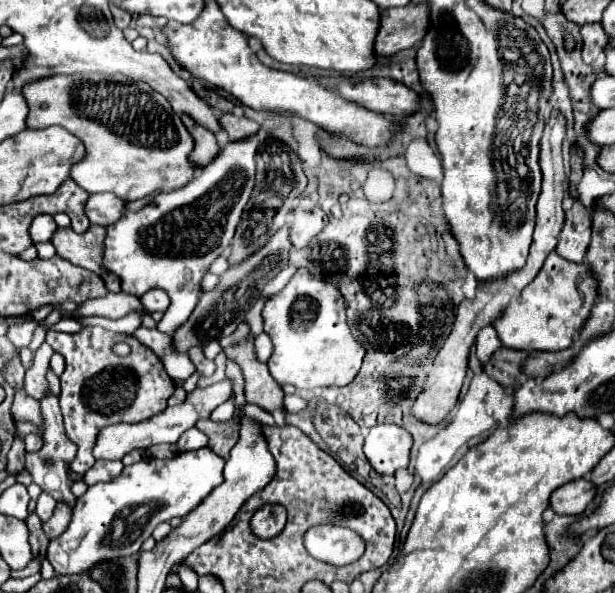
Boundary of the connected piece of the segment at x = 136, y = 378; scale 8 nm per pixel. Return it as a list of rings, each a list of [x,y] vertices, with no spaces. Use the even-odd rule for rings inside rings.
[[[84,327],[72,335],[53,332],[56,331],[47,332],[45,341],[65,359],[64,373],[60,375],[60,409],[64,429],[68,439],[78,445],[78,453],[70,463],[70,469],[84,475],[96,461],[92,447],[98,431],[106,425],[140,423],[154,417],[166,407],[168,397],[174,393],[174,383],[170,381],[170,375],[164,371],[164,365],[156,353],[144,347],[136,337],[118,335],[102,327]],[[118,341],[126,341],[132,347],[128,357],[118,357],[112,351],[112,345]],[[164,379],[168,379],[168,391]]]

